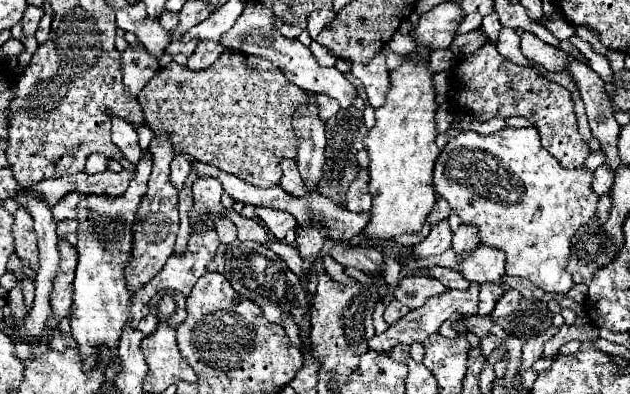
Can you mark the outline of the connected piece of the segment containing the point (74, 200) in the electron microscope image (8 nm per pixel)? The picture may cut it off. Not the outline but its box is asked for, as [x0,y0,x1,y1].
[52,192,82,221]

